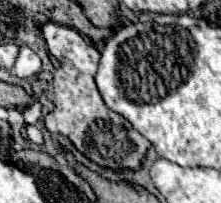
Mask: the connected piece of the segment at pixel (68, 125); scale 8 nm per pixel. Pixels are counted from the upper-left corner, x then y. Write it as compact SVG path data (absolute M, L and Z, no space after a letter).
M47 22L43 26L43 38L49 46L51 56L55 56L61 66L53 76L53 92L55 92L55 110L45 116L45 126L49 132L59 132L67 136L73 146L87 156L91 162L119 170L139 170L141 162L151 148L151 142L141 136L129 120L121 114L113 112L101 98L95 86L95 72L99 64L99 52L93 44L85 42L75 28Z

